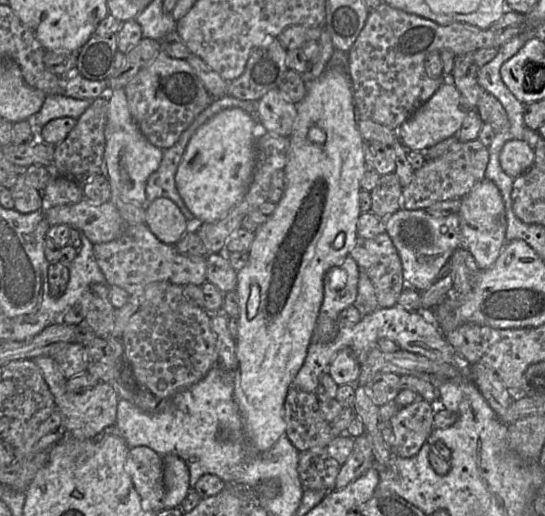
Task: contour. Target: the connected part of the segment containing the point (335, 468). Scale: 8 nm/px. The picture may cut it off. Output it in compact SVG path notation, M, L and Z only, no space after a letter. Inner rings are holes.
M314 447L299 452L298 473L306 489L325 491L336 490L336 479L342 465L332 458L327 447Z

